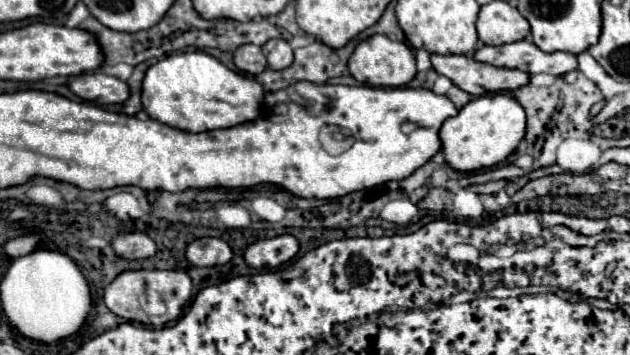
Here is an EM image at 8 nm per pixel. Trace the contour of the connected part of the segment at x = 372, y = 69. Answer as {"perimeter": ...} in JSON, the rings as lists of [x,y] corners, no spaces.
{"perimeter":[[[373,35],[373,37],[361,41],[355,47],[349,63],[351,63],[351,75],[359,83],[371,85],[371,87],[403,87],[409,81],[413,81],[413,77],[417,75],[415,55],[413,55],[411,47],[407,43],[389,39],[387,35]]]}

